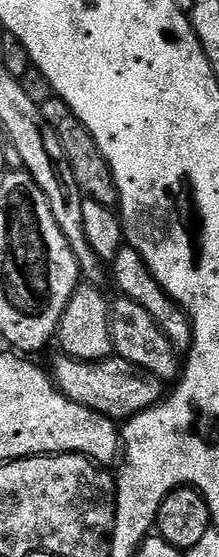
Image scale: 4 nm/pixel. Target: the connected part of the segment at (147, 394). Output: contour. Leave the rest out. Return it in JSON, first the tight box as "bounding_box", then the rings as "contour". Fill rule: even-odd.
{"bounding_box":[50,354,166,421],"contour":[[[57,354],[50,366],[50,376],[57,389],[70,401],[82,405],[113,421],[127,421],[150,409],[166,395],[165,380],[154,377],[146,369],[119,357],[98,361],[78,361],[69,355]]]}

